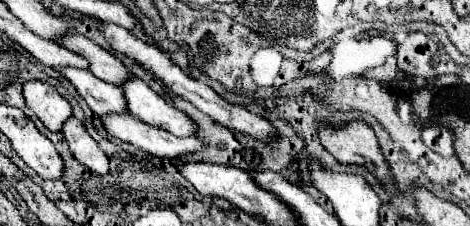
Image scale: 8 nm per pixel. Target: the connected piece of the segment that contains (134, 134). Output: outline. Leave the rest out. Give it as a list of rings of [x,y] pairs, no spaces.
[[[114,114],[114,116],[104,116],[102,124],[106,130],[124,140],[130,142],[132,146],[160,158],[168,160],[182,160],[184,156],[196,154],[202,150],[202,140],[190,136],[190,138],[176,138],[170,132],[162,128],[154,128],[150,124],[144,124],[142,120],[130,116],[130,114]]]

